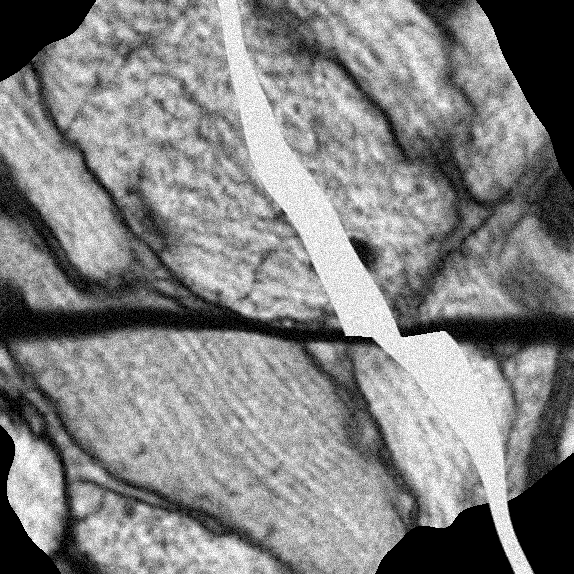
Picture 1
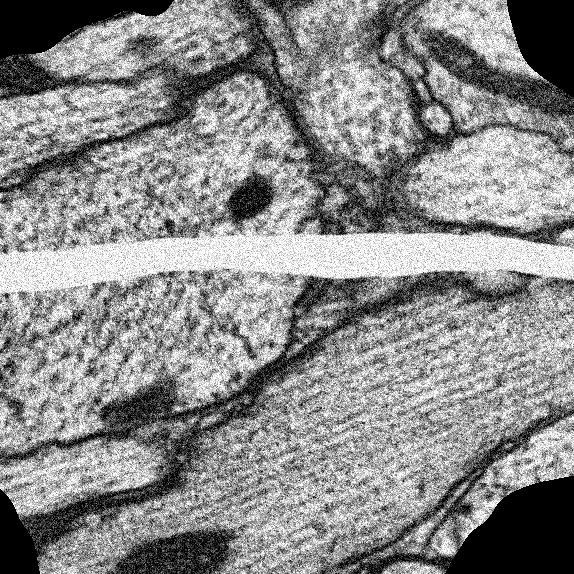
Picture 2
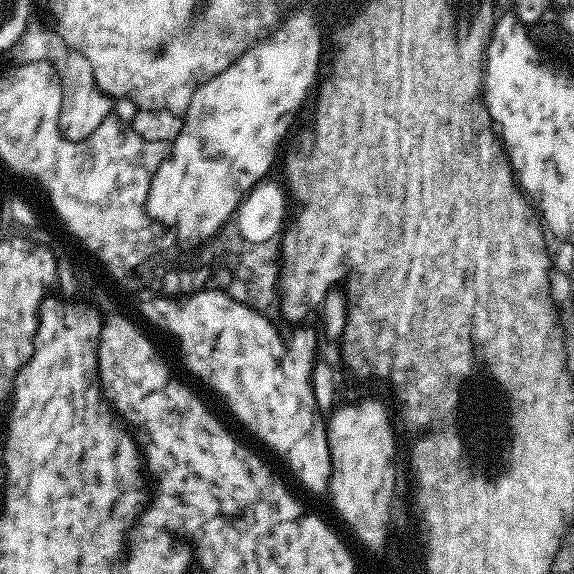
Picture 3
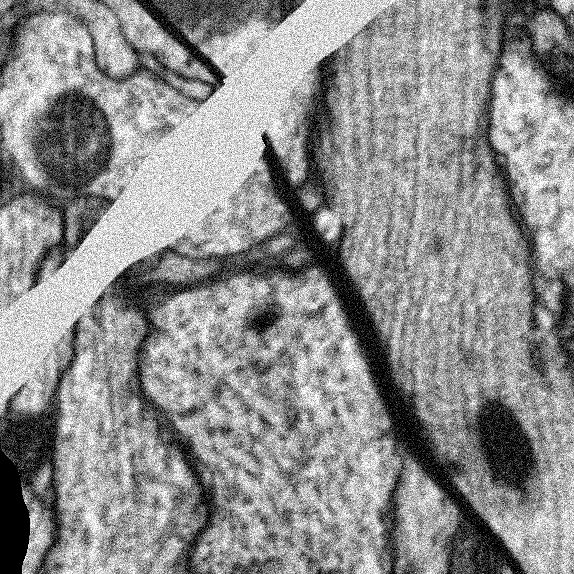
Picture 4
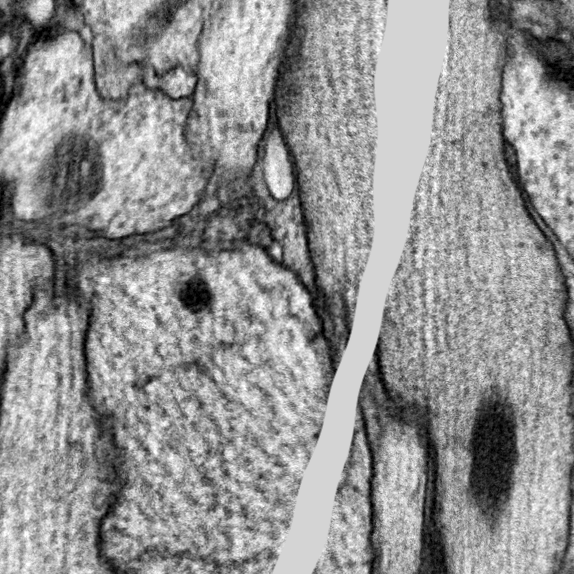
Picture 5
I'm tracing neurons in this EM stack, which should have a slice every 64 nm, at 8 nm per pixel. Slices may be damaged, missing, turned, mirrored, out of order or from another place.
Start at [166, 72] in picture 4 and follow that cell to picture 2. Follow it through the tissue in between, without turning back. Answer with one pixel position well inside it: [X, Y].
[437, 119]

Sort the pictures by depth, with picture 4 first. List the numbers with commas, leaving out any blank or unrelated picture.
4, 3, 5, 1, 2

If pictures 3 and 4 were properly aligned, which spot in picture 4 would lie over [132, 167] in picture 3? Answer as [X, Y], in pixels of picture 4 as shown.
[176, 114]

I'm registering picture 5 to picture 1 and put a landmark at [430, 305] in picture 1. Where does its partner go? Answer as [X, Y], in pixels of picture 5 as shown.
[173, 211]

